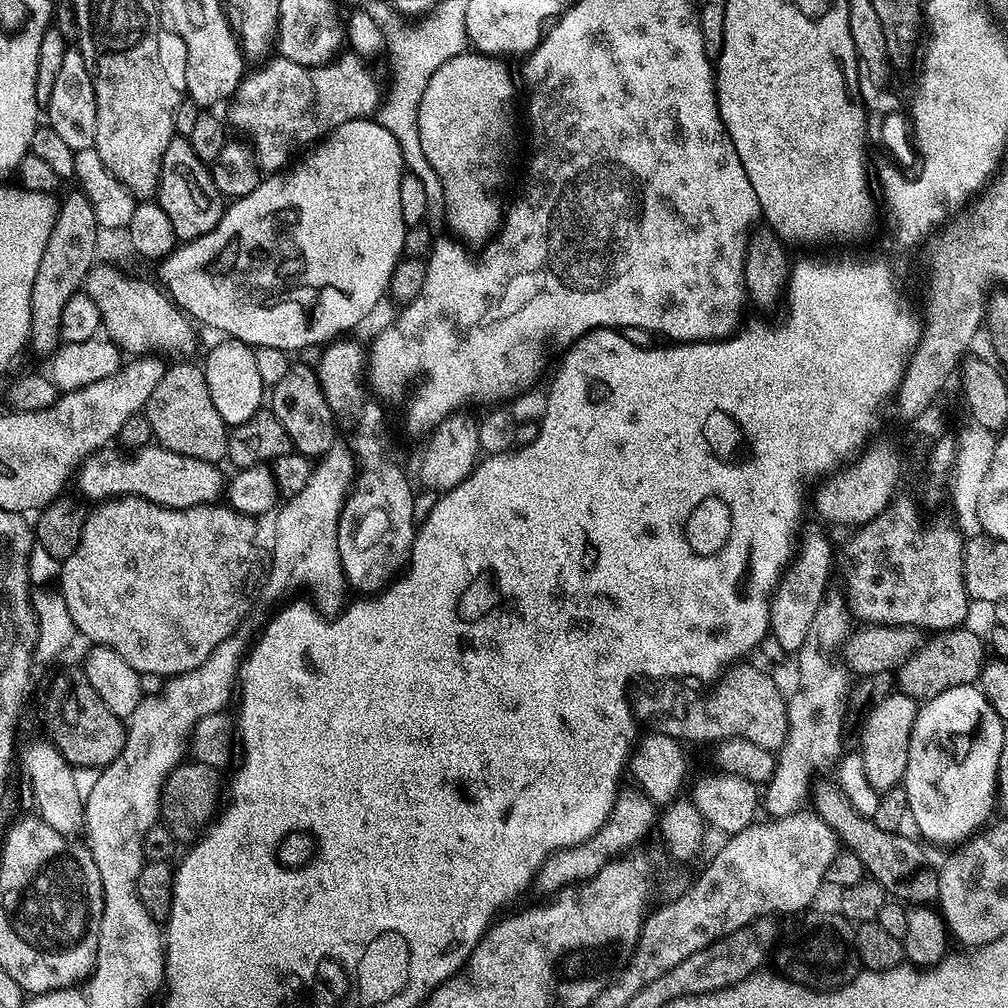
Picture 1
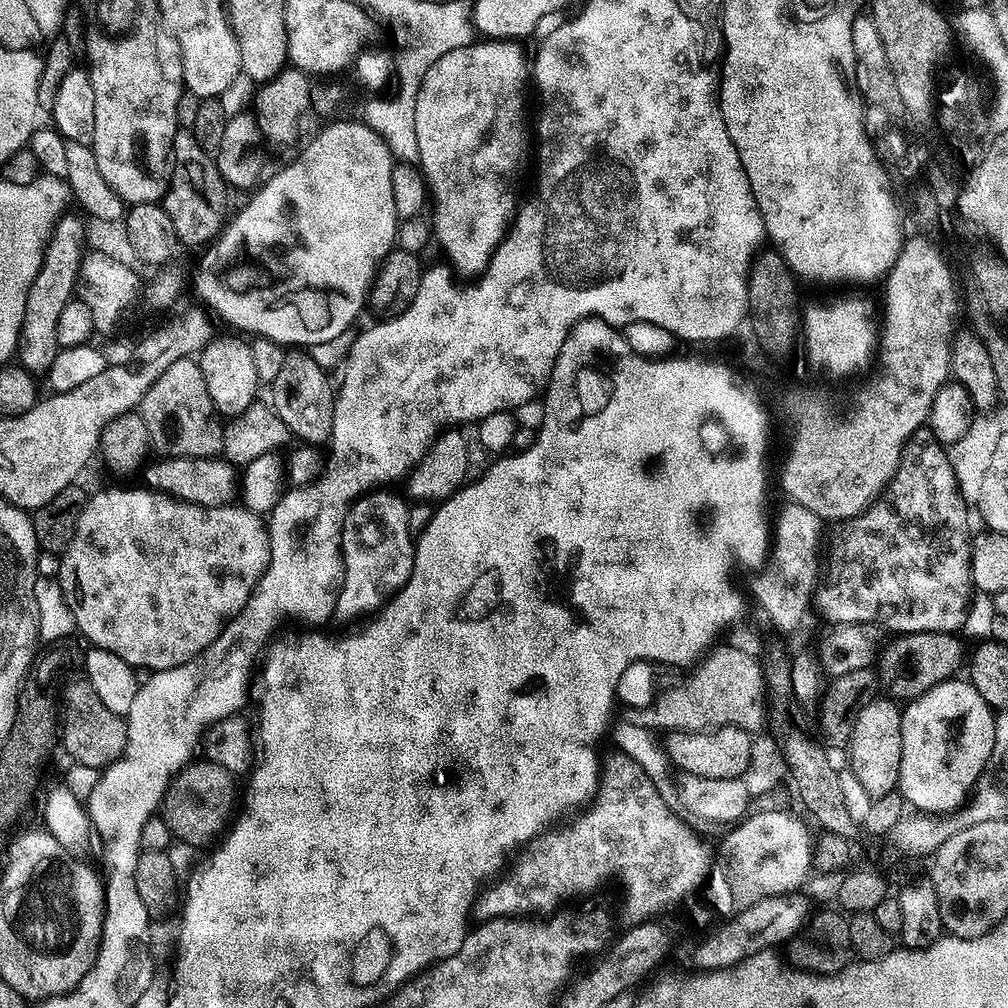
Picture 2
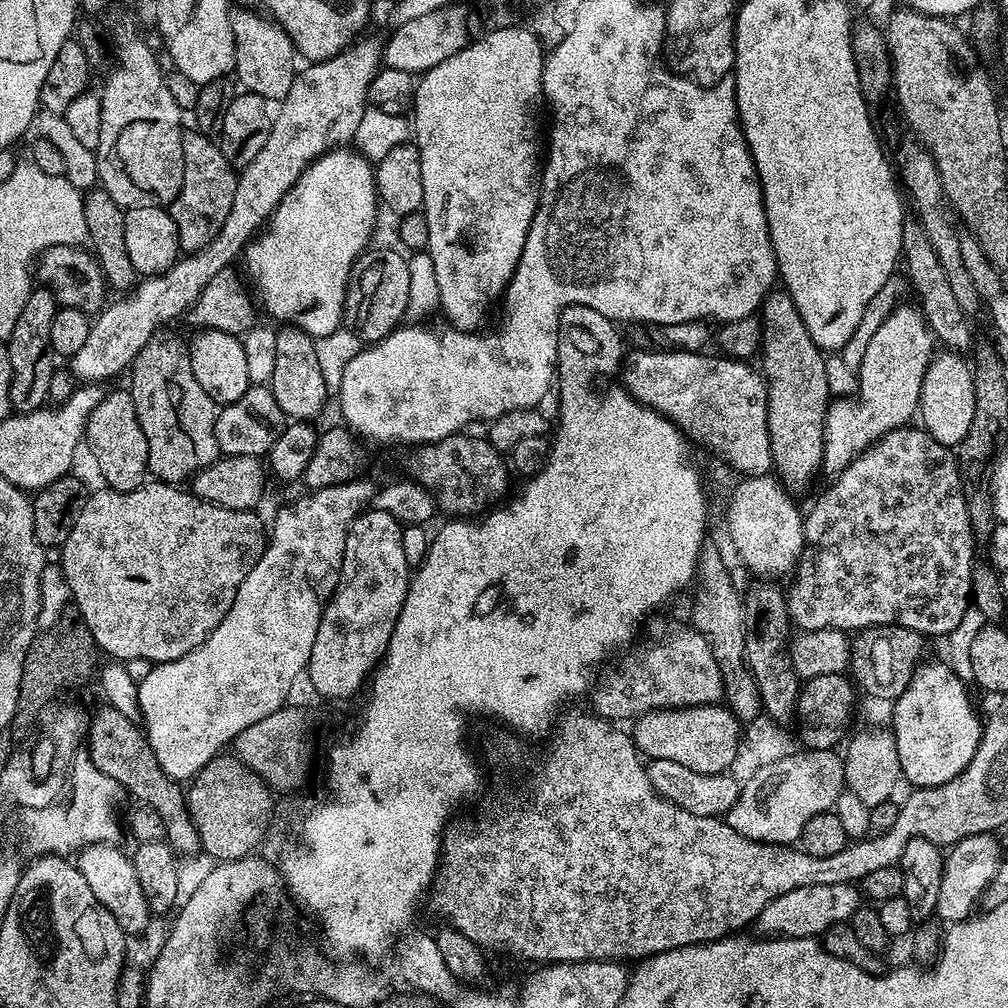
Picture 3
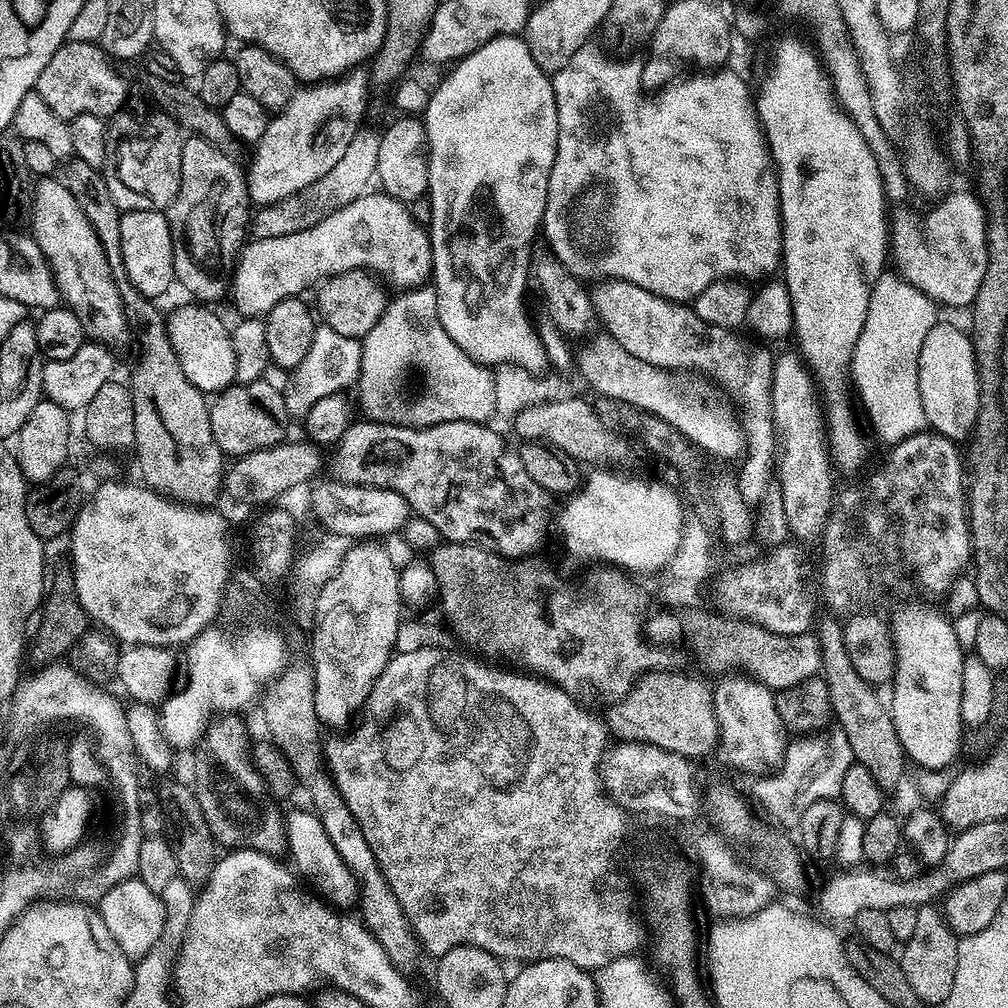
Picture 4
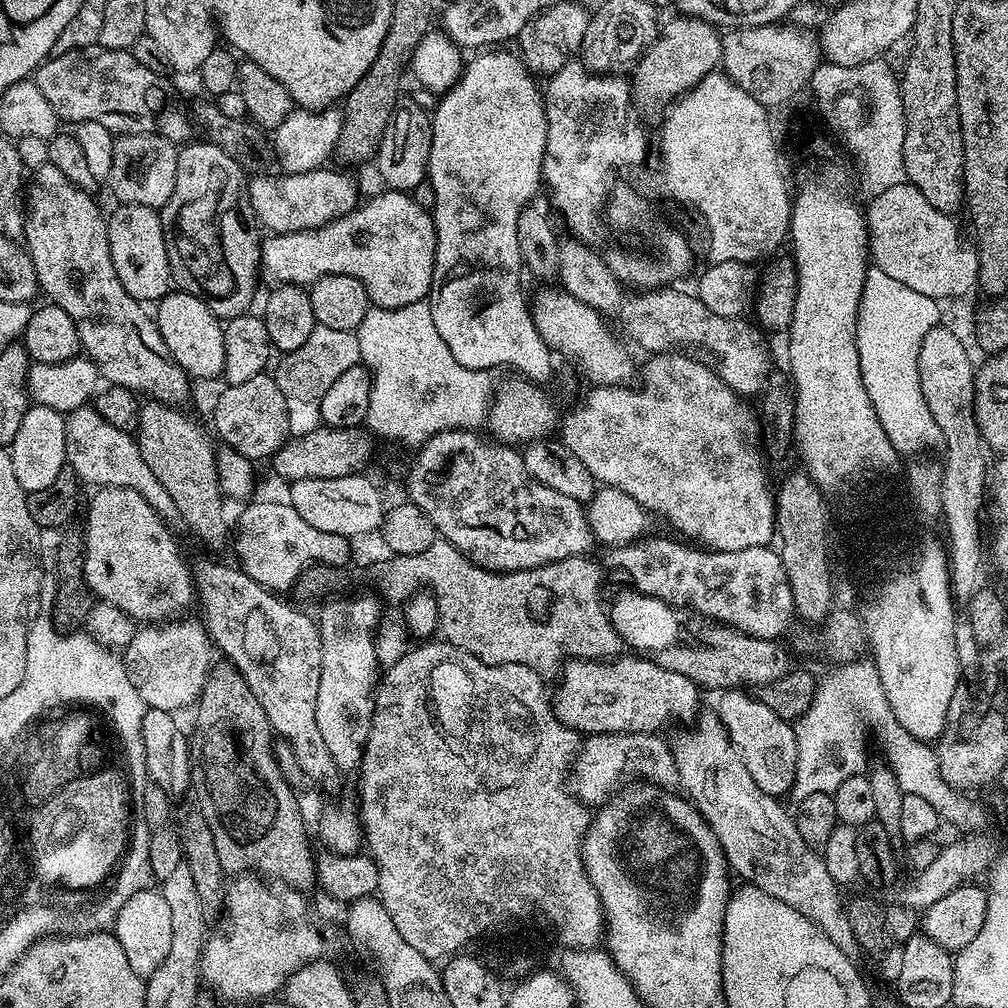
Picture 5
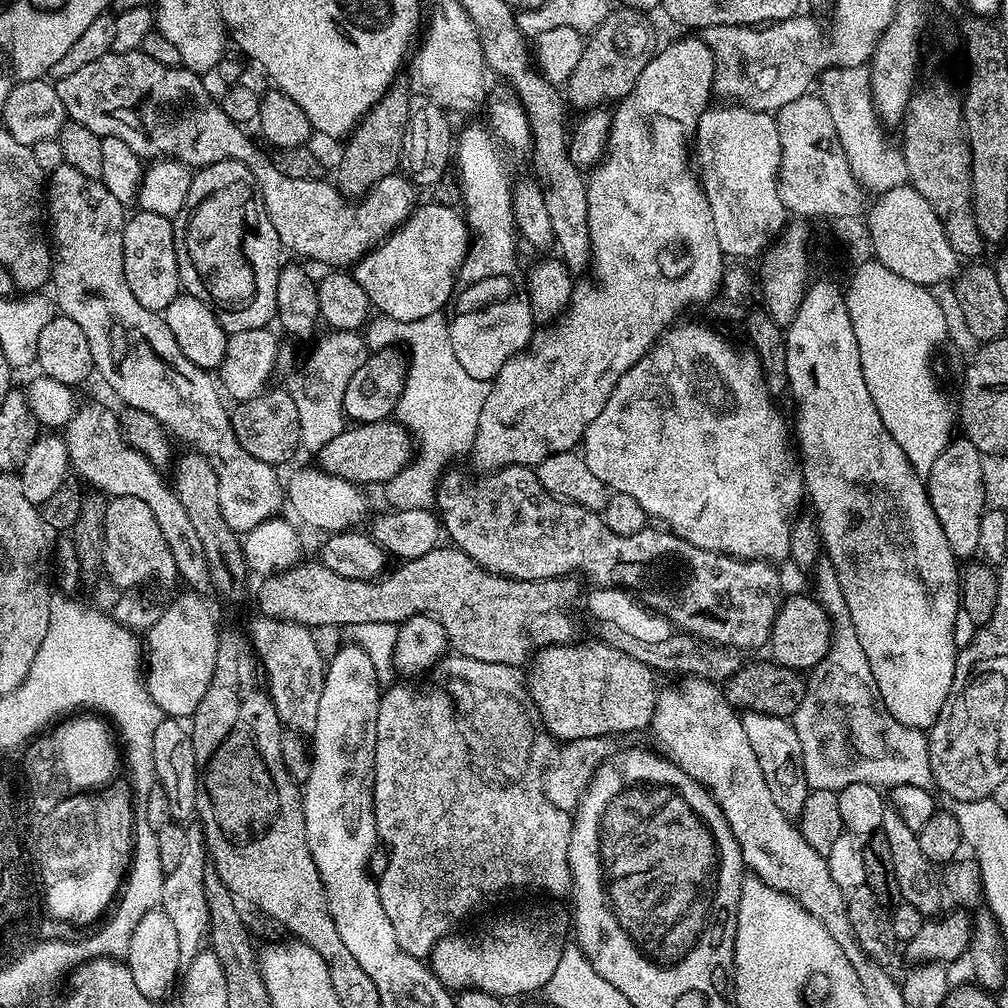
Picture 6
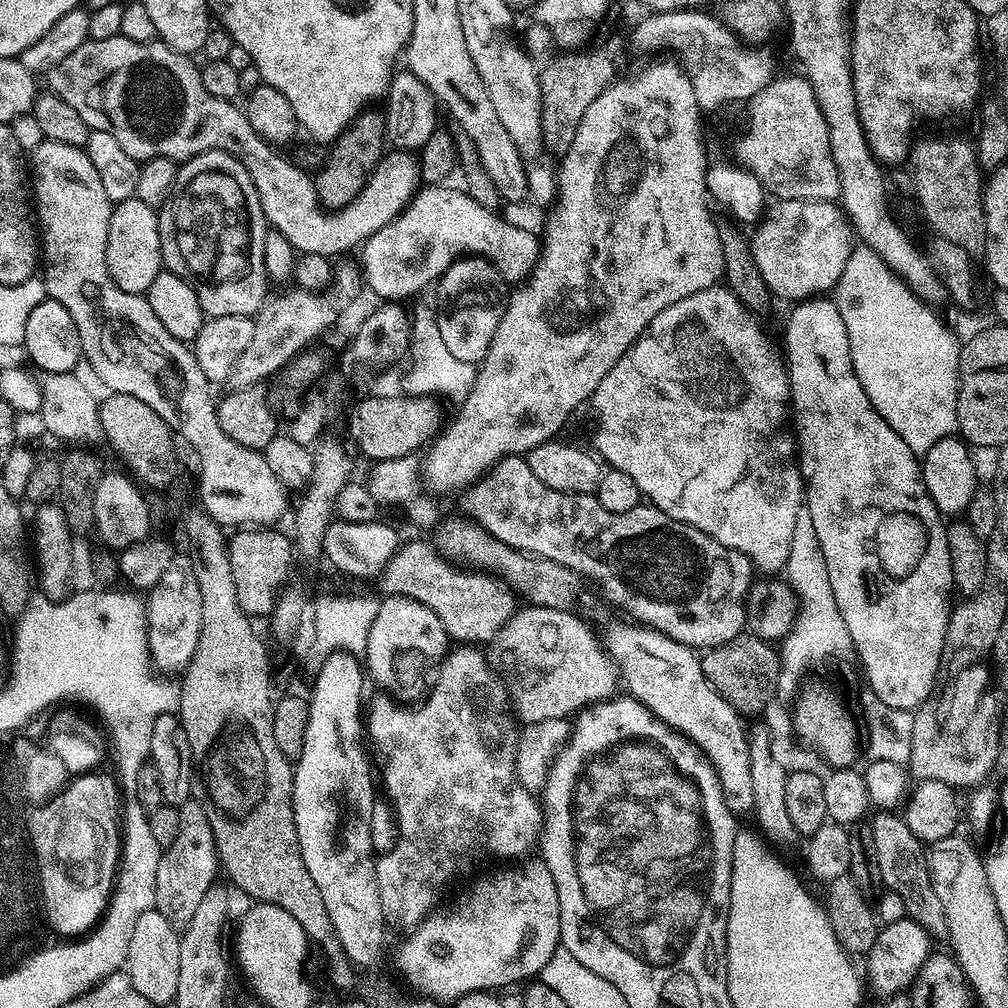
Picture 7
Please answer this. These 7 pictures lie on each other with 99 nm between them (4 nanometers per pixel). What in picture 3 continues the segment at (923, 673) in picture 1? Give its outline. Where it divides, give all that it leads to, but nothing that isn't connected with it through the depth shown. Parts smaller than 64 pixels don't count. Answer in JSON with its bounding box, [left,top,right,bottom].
[850,624,926,702]

